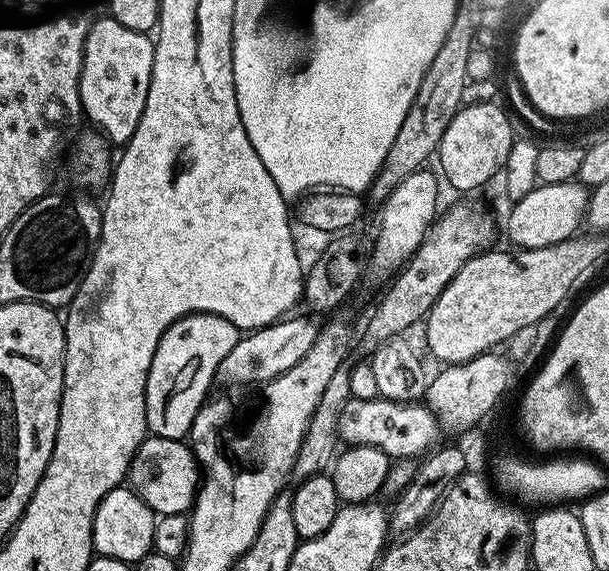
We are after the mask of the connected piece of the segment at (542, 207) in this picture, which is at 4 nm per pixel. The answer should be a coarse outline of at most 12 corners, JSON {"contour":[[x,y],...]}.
{"contour":[[537,183],[512,202],[510,246],[551,247],[582,228],[590,190]]}

